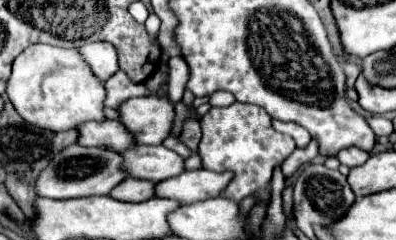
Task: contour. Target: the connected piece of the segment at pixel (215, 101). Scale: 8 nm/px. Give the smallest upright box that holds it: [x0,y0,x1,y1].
[209,91,235,107]

